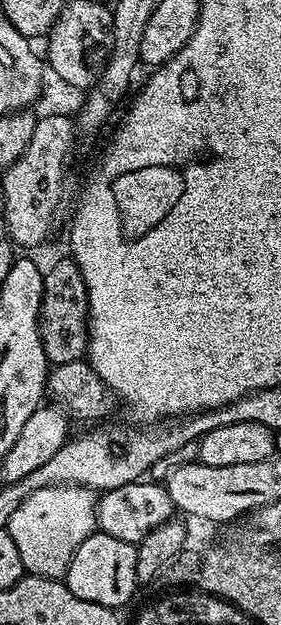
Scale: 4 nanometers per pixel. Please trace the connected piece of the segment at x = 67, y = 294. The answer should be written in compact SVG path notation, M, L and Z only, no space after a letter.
M65 256L59 262L54 262L45 267L42 275L42 303L38 313L38 331L40 332L40 344L44 344L44 356L51 367L60 364L72 364L81 362L88 354L88 292L84 284L84 276L80 276L80 268L74 263L73 257Z

